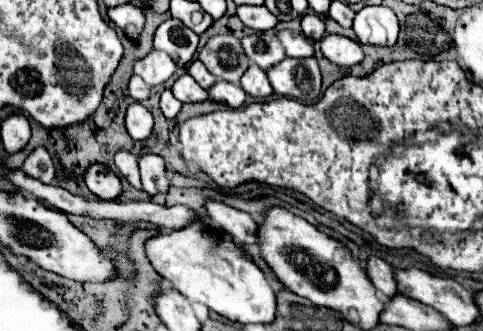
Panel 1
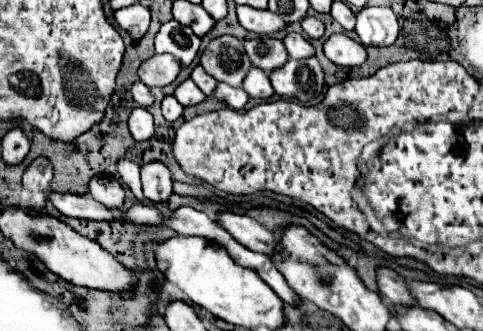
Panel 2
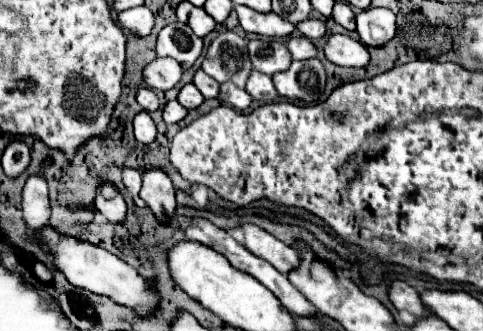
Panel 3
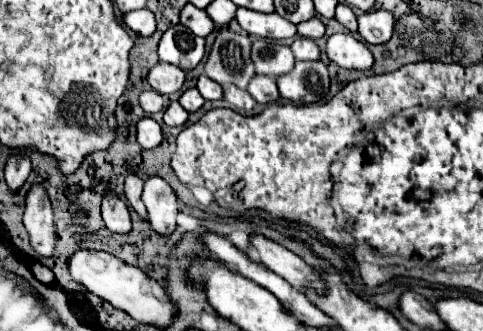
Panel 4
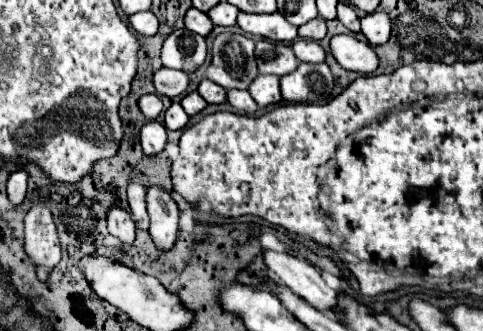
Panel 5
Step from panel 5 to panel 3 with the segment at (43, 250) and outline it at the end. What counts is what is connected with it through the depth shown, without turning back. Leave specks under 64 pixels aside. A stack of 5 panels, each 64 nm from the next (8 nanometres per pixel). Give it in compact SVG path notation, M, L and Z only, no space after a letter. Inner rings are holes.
M34 174L26 180L22 210L24 210L24 222L32 232L38 232L50 224L48 184L40 180L40 174Z

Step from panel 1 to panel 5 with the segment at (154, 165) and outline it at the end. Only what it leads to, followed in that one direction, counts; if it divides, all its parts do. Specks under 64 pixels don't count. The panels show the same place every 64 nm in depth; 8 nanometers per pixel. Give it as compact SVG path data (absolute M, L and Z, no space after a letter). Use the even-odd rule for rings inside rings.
M148 188L148 214L150 214L150 236L158 250L172 250L178 238L178 208L176 202L162 188Z

